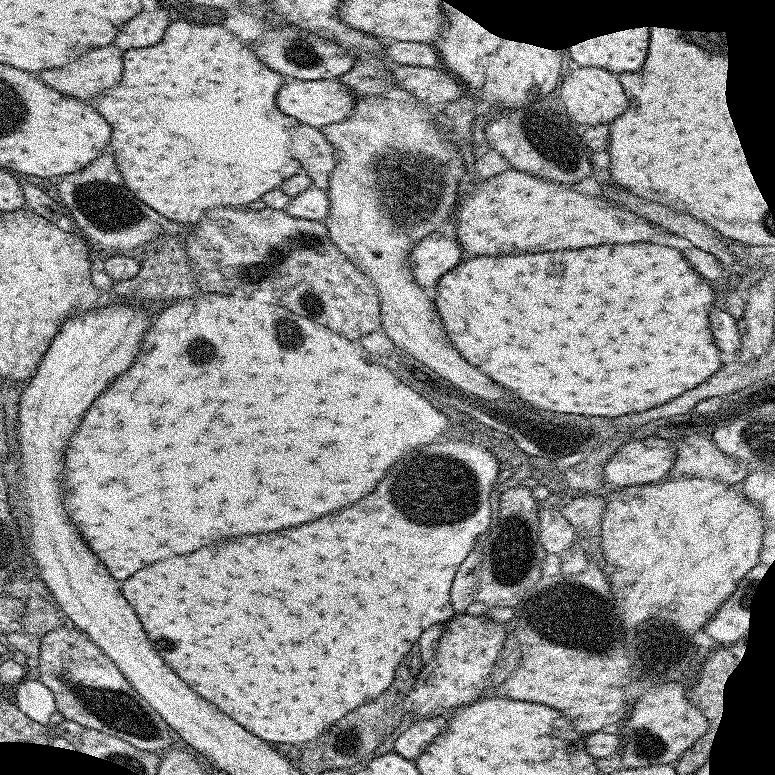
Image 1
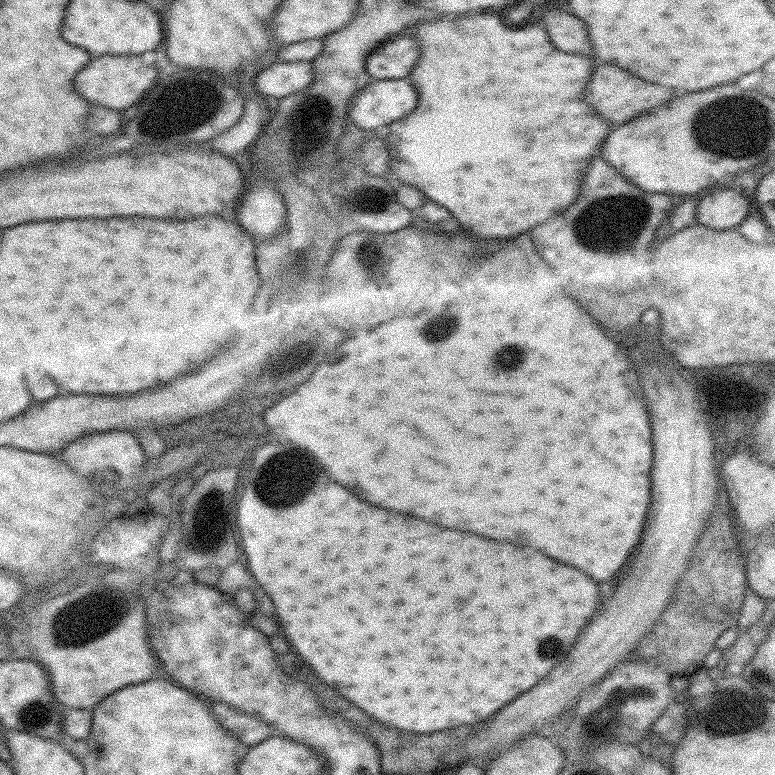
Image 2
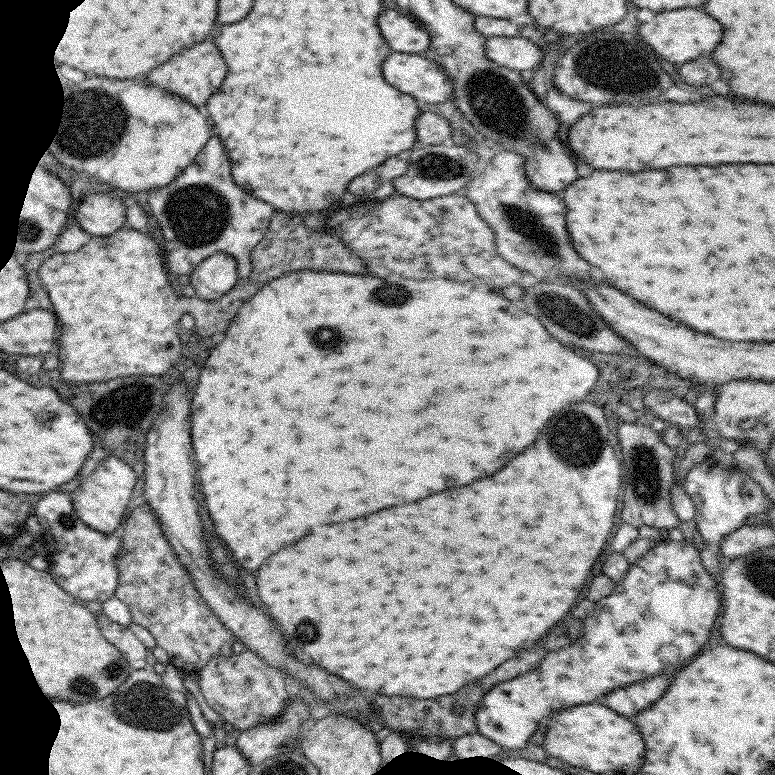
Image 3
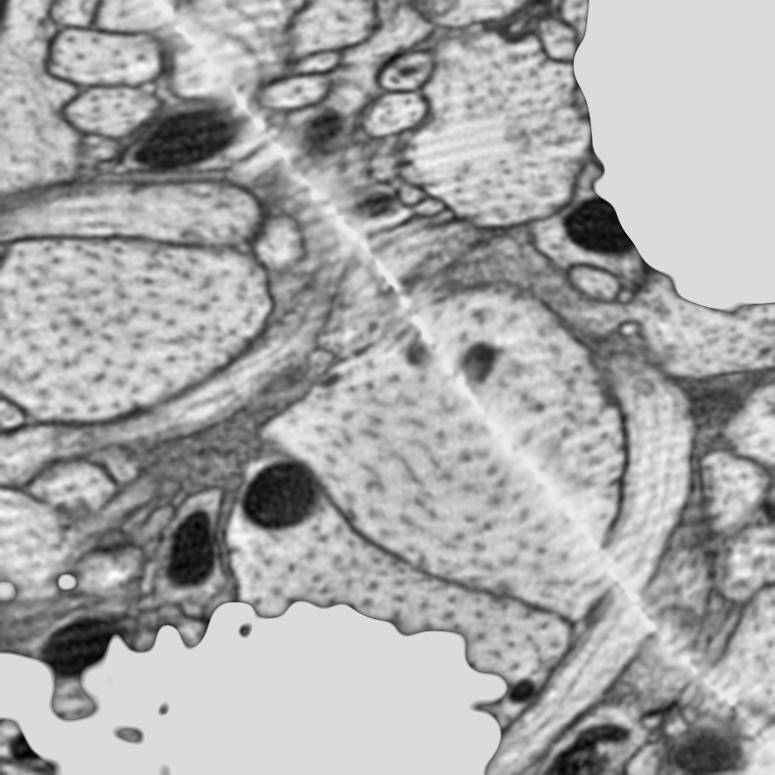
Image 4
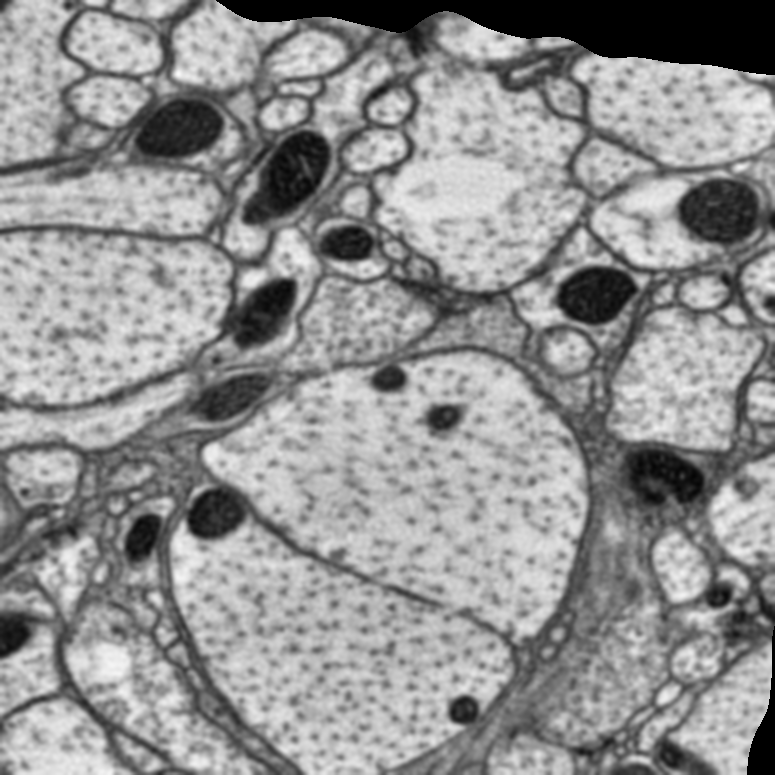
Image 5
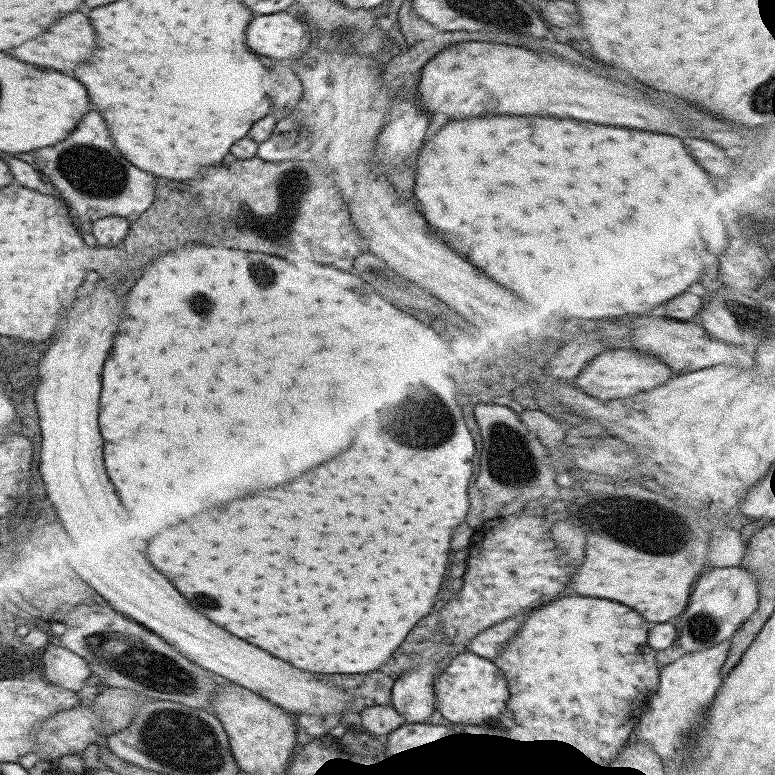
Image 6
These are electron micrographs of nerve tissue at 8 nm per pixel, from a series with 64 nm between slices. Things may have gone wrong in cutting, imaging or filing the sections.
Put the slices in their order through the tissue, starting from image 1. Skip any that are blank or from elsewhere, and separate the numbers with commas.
1, 6, 4, 2, 3, 5

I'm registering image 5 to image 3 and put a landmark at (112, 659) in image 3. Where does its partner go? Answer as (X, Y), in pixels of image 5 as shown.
(672, 745)

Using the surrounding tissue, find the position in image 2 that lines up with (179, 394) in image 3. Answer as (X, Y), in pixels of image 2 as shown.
(664, 390)

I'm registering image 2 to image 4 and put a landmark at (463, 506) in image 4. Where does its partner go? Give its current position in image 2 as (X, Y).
(481, 454)

